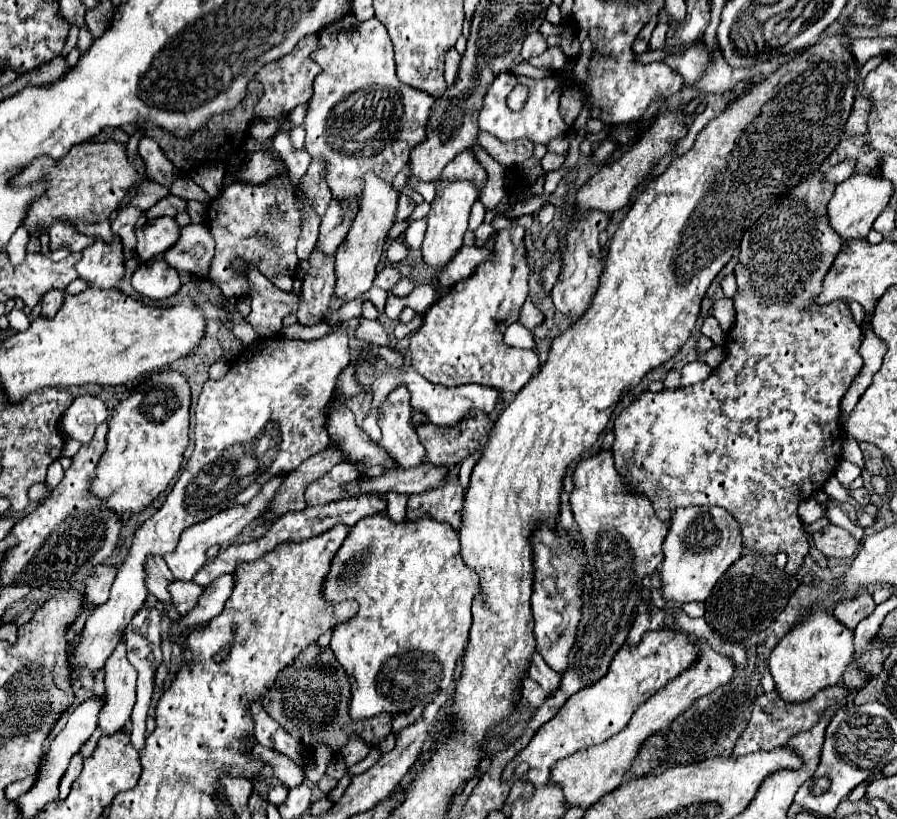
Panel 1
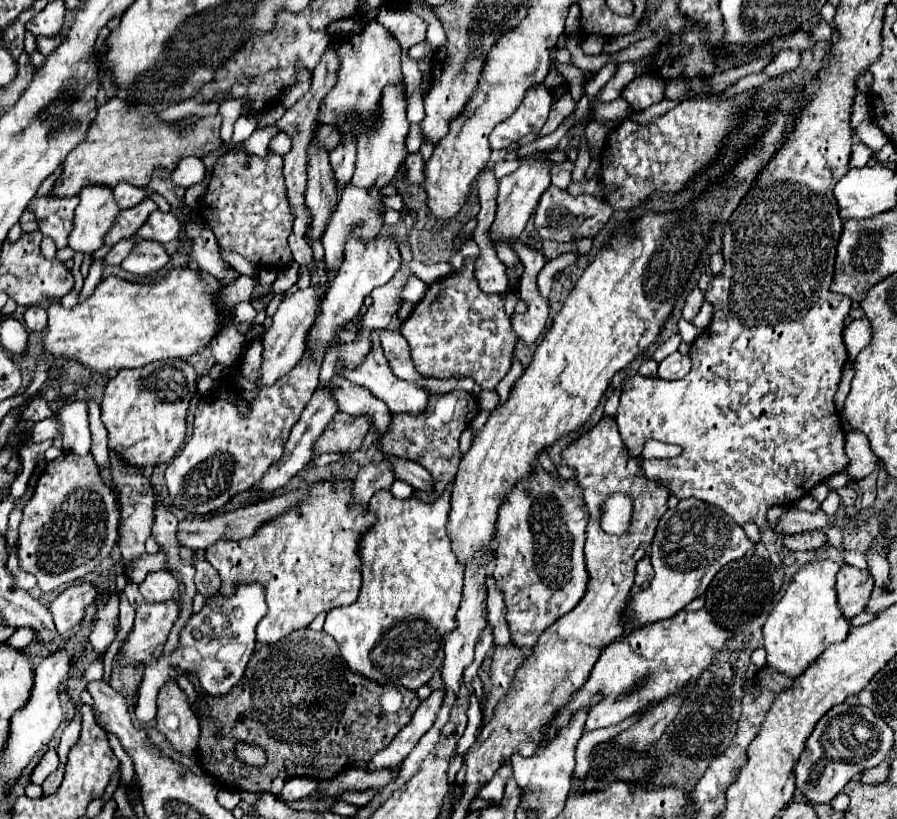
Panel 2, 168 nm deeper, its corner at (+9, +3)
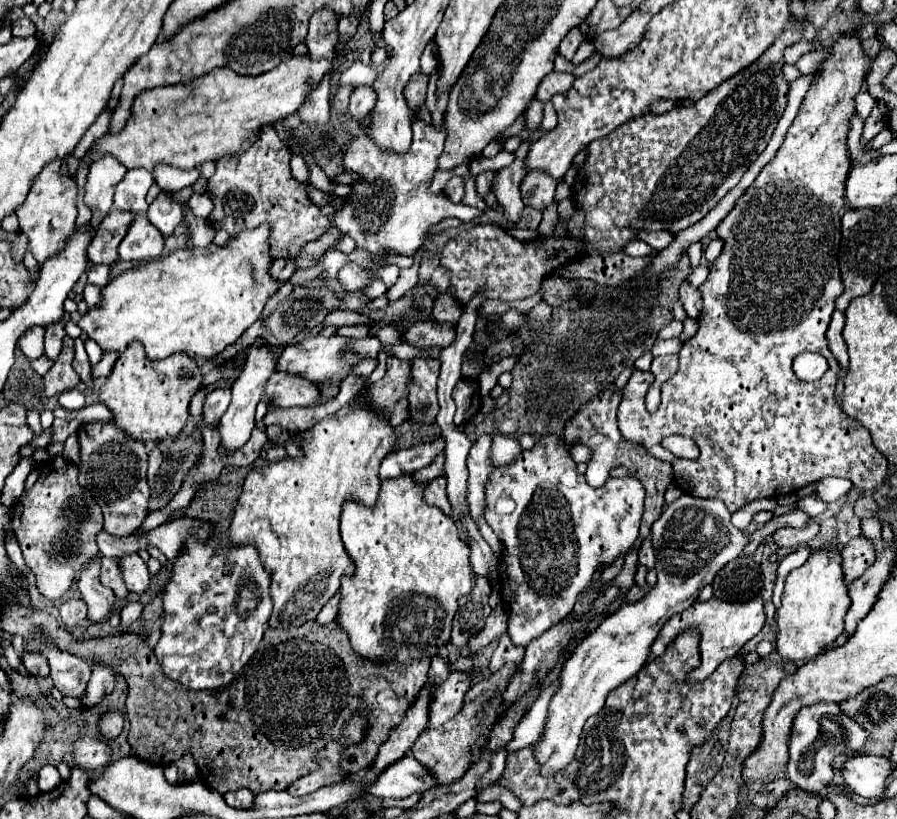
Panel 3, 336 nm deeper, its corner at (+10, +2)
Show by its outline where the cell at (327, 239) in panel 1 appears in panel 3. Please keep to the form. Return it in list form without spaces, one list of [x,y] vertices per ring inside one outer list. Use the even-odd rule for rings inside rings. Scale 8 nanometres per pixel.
[[[357,87],[351,93],[351,103],[349,103],[349,113],[353,119],[363,119],[377,103],[377,93],[373,87]]]

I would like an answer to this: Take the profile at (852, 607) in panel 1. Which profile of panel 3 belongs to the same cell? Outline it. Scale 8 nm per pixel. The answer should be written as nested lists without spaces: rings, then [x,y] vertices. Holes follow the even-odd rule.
[[[857,537],[851,539],[843,551],[843,571],[845,571],[845,581],[851,583],[857,577],[861,577],[861,573],[873,565],[875,561],[875,545],[865,539],[865,537]]]

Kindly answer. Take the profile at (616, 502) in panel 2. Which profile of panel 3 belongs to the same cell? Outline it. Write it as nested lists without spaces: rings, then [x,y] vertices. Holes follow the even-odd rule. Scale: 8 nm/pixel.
[[[553,433],[543,435],[543,437],[533,445],[533,449],[529,449],[529,451],[523,449],[509,465],[505,465],[505,467],[495,467],[495,469],[491,471],[491,475],[489,475],[487,485],[485,485],[485,501],[487,501],[487,507],[485,507],[485,513],[483,513],[483,515],[485,515],[487,525],[493,529],[493,533],[495,533],[495,535],[499,537],[499,541],[503,543],[503,557],[501,557],[501,565],[499,565],[499,583],[503,583],[501,597],[503,597],[503,603],[507,605],[507,609],[509,609],[509,637],[511,637],[511,641],[513,641],[515,645],[521,645],[521,647],[529,645],[529,641],[537,639],[541,633],[545,633],[545,631],[547,631],[549,627],[553,627],[555,623],[567,619],[567,617],[571,615],[571,611],[573,611],[577,593],[579,593],[581,589],[585,589],[585,585],[589,585],[589,581],[593,579],[593,575],[595,575],[601,567],[613,563],[621,553],[627,553],[627,551],[633,547],[633,543],[635,543],[635,539],[637,539],[637,535],[639,535],[639,523],[641,523],[641,515],[643,515],[643,497],[645,497],[645,489],[643,489],[641,481],[635,479],[635,477],[623,477],[623,479],[609,479],[609,481],[605,481],[601,487],[591,487],[591,485],[587,485],[585,477],[577,473],[577,465],[575,465],[575,461],[571,459],[571,453],[569,453],[571,447],[573,447],[573,443],[567,445],[561,437],[557,437],[557,435],[553,435]]]

